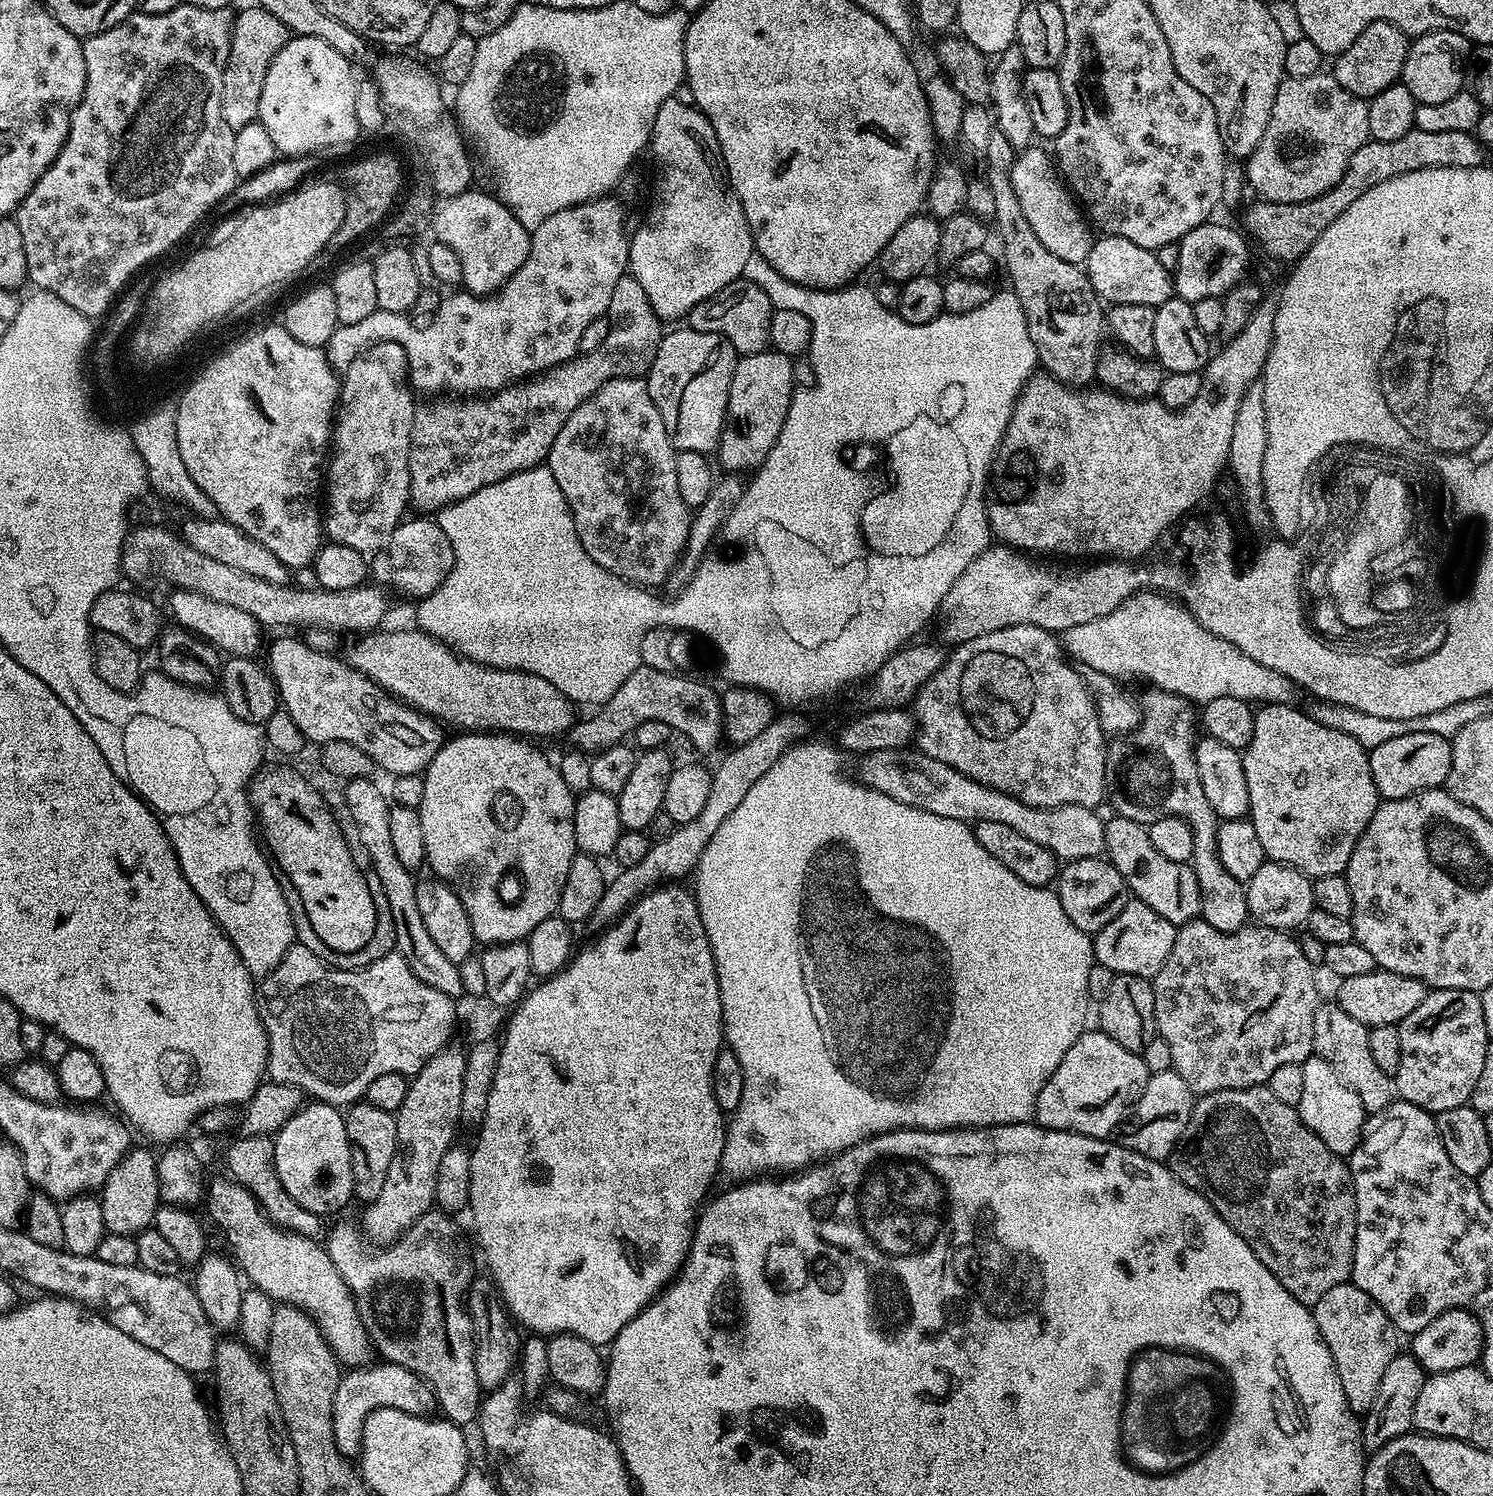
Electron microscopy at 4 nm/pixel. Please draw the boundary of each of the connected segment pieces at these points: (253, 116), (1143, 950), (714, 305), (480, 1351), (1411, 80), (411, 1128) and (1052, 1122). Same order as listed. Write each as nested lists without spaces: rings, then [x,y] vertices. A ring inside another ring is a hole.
[[[253,6],[235,13],[232,21],[232,45],[222,82],[224,117],[233,130],[257,123],[262,102],[262,86],[266,83],[266,70],[270,70],[270,62],[274,62],[278,50],[282,50],[282,46],[286,46],[289,39],[287,26],[270,10]]]
[[[1130,898],[1120,913],[1102,926],[1102,930],[1094,933],[1092,954],[1095,963],[1106,966],[1118,976],[1142,976],[1151,978],[1162,970],[1162,962],[1170,954],[1170,946],[1174,946],[1177,925],[1171,924],[1162,914],[1154,914],[1146,902]]]
[[[741,278],[718,290],[718,294],[706,298],[706,302],[698,302],[698,306],[688,312],[686,324],[699,332],[713,332],[725,336],[736,347],[737,353],[749,356],[755,352],[763,352],[769,347],[773,311],[766,290]]]
[[[473,1279],[472,1287],[469,1288],[466,1297],[466,1307],[472,1320],[472,1333],[476,1335],[474,1370],[478,1370],[481,1389],[491,1390],[501,1387],[511,1377],[508,1376],[511,1372],[513,1375],[522,1347],[522,1336],[516,1333],[517,1325],[508,1309],[504,1307],[500,1293],[496,1291],[496,1285],[491,1279],[483,1279]]]
[[[1443,30],[1426,32],[1409,43],[1400,80],[1406,86],[1406,90],[1414,94],[1417,104],[1446,102],[1465,87],[1466,73],[1470,68],[1468,48],[1470,49],[1470,42],[1465,36]]]
[[[449,1046],[426,1061],[422,1070],[411,1077],[406,1098],[394,1113],[398,1130],[394,1162],[390,1162],[390,1170],[386,1170],[386,1182],[378,1198],[371,1200],[364,1212],[363,1235],[368,1235],[376,1246],[393,1244],[433,1207],[438,1166],[442,1154],[453,1147],[452,1135],[460,1124],[462,1074],[466,1074],[464,1057],[463,1051]]]
[[[1086,1030],[1066,1050],[1058,1070],[1050,1074],[1042,1094],[1038,1094],[1035,1123],[1059,1132],[1077,1132],[1083,1136],[1108,1138],[1118,1122],[1138,1102],[1149,1078],[1143,1055],[1118,1046],[1114,1038],[1099,1030]]]

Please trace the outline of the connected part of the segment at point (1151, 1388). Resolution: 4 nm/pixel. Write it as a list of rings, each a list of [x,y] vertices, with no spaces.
[[[1176,1340],[1176,1344],[1140,1344],[1140,1348],[1132,1348],[1132,1352],[1128,1352],[1128,1360],[1124,1360],[1124,1376],[1120,1376],[1120,1412],[1116,1412],[1116,1460],[1120,1460],[1120,1464],[1132,1472],[1132,1476],[1144,1476],[1144,1480],[1176,1480],[1176,1476],[1184,1476],[1188,1468],[1196,1468],[1200,1460],[1208,1460],[1208,1456],[1220,1448],[1220,1440],[1228,1436],[1232,1420],[1236,1420],[1236,1376],[1232,1376],[1232,1368],[1228,1368],[1224,1360],[1216,1360],[1212,1352],[1204,1352],[1204,1348],[1192,1348],[1192,1344],[1180,1344],[1180,1340]]]

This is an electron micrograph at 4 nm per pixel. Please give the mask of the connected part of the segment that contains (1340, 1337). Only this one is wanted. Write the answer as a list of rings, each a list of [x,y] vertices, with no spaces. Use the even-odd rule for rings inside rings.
[[[1351,1282],[1334,1286],[1334,1290],[1318,1298],[1312,1308],[1312,1317],[1334,1358],[1338,1382],[1342,1382],[1350,1410],[1367,1414],[1370,1406],[1374,1406],[1374,1398],[1378,1398],[1378,1385],[1382,1382],[1382,1374],[1386,1374],[1386,1366],[1390,1366],[1398,1354],[1396,1327],[1390,1322],[1386,1310],[1382,1310],[1366,1290]]]

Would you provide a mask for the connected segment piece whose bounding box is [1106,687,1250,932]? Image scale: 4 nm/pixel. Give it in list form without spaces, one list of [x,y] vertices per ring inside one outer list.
[[[1153,687],[1144,697],[1139,697],[1140,723],[1132,732],[1127,733],[1128,745],[1109,755],[1106,760],[1106,776],[1116,785],[1110,788],[1111,811],[1117,816],[1125,816],[1142,825],[1154,823],[1158,818],[1177,816],[1187,822],[1194,838],[1194,854],[1190,861],[1200,887],[1200,916],[1207,924],[1223,932],[1233,932],[1249,923],[1248,903],[1246,902],[1245,885],[1234,874],[1222,866],[1222,858],[1218,858],[1218,826],[1220,820],[1206,798],[1206,790],[1202,790],[1202,782],[1198,778],[1196,765],[1196,742],[1198,739],[1198,712],[1193,701],[1163,689]]]

